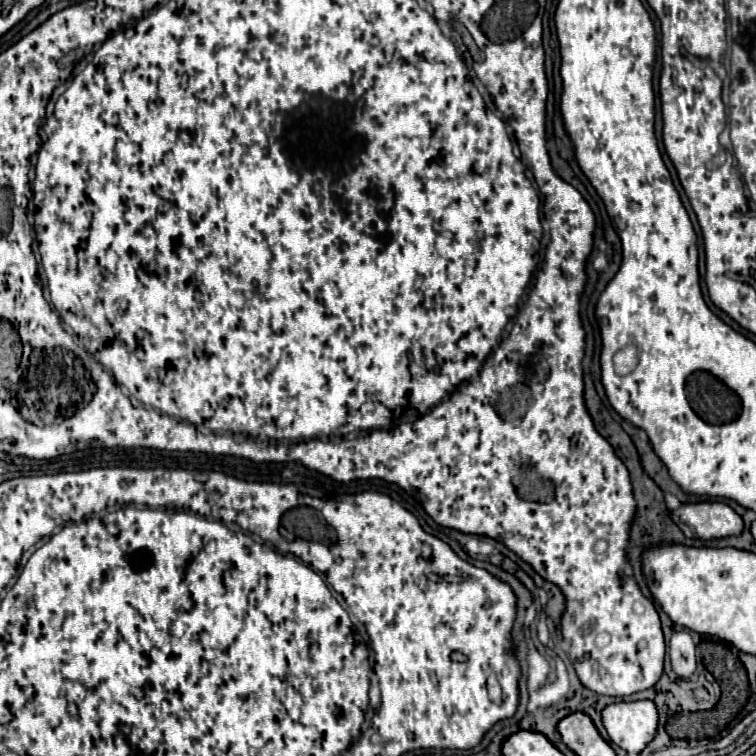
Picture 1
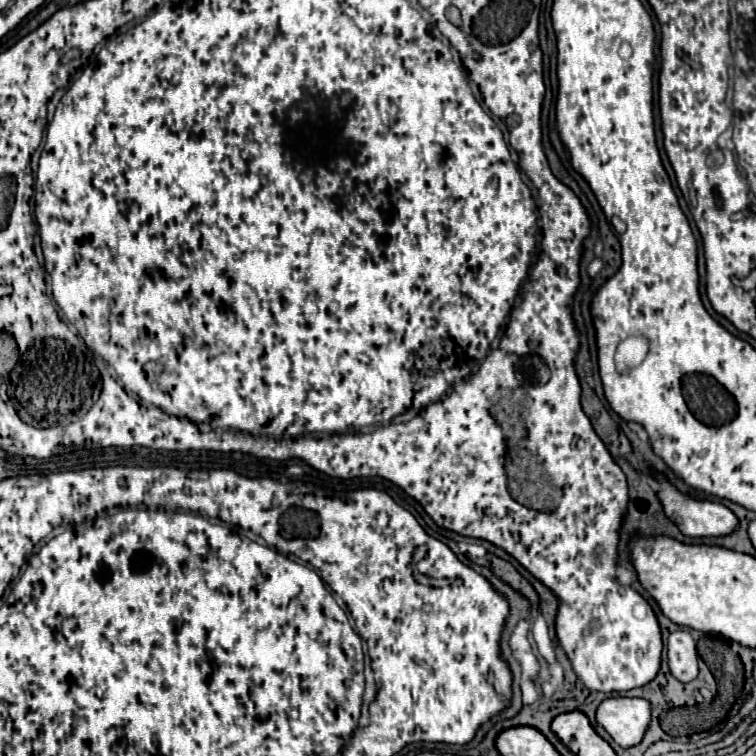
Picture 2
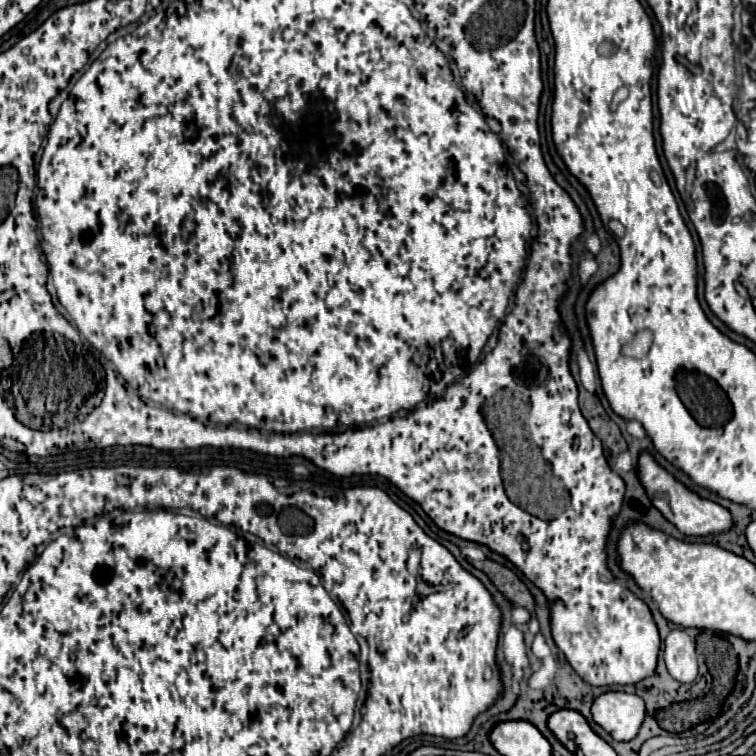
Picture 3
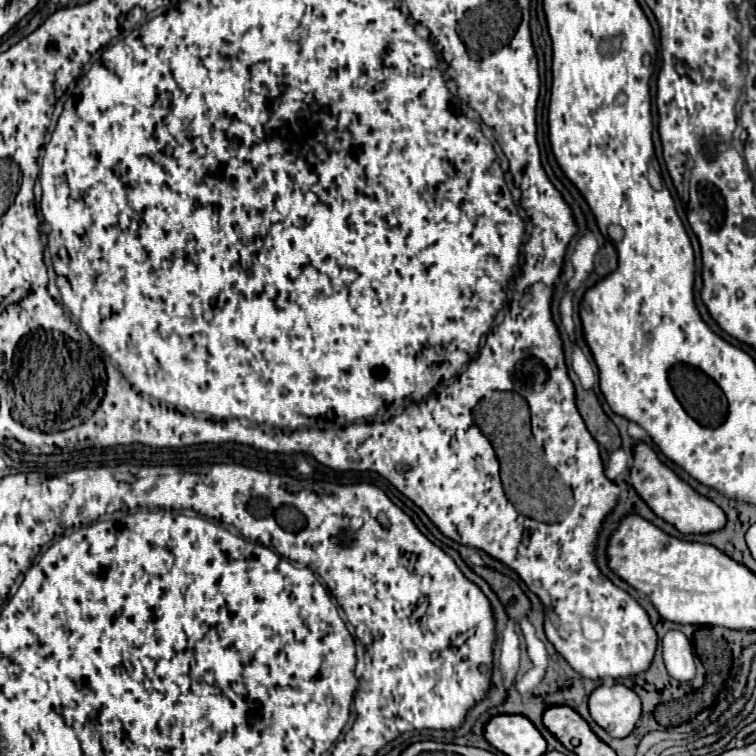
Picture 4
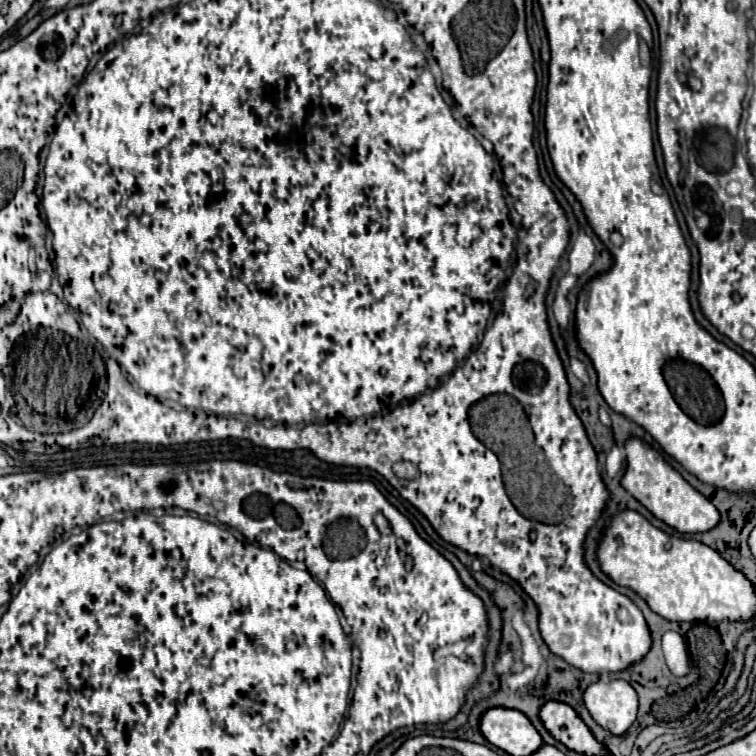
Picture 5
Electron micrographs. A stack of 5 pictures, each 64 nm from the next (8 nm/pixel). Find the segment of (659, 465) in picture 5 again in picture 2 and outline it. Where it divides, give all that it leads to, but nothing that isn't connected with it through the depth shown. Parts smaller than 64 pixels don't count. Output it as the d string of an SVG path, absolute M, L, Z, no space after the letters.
M656 476L658 482L660 482L660 490L658 490L658 496L660 496L660 502L664 506L664 512L666 516L680 528L680 532L688 538L712 538L712 536L726 536L730 532L734 532L738 528L738 520L736 520L736 514L726 508L724 504L720 502L696 502L692 500L690 496L684 496L680 494L664 476Z

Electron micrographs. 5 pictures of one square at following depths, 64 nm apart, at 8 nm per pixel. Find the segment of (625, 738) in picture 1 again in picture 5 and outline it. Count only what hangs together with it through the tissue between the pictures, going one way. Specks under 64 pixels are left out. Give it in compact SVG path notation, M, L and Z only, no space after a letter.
M626 680L594 682L584 692L584 704L596 724L614 736L622 736L638 714L638 696Z

